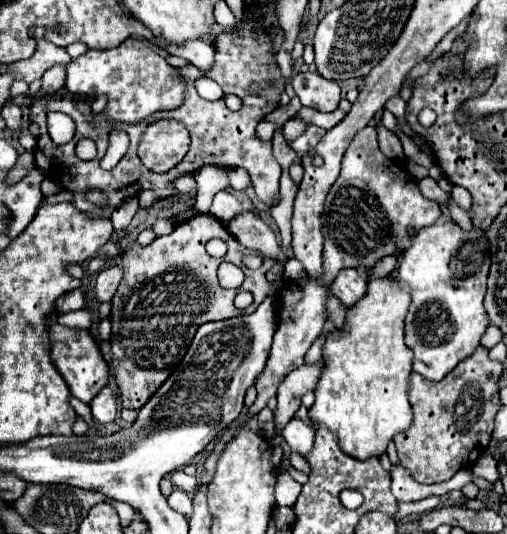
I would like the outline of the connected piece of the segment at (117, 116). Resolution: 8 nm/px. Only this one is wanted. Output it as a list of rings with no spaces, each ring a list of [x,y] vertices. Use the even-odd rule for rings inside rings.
[[[125,39],[113,49],[89,49],[71,63],[67,63],[65,89],[73,97],[95,99],[105,95],[107,105],[103,115],[111,123],[141,123],[157,111],[177,109],[185,101],[187,83],[179,69],[171,67],[165,57],[161,57],[149,41],[145,39]]]

